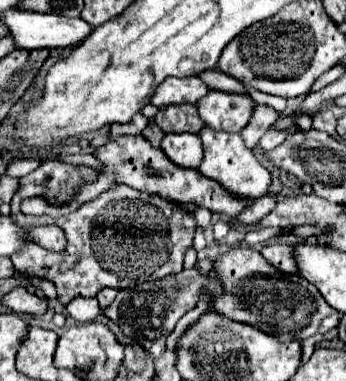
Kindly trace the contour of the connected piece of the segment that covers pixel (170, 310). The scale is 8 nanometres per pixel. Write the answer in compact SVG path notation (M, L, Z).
M183 269L177 275L169 275L157 281L149 281L145 285L137 285L131 289L119 289L115 301L103 309L103 313L119 325L119 329L131 337L135 343L139 343L153 359L159 359L165 351L165 339L173 331L175 323L191 309L195 307L199 299L199 291L207 289L207 293L223 293L221 283L215 277L201 277L195 269Z

